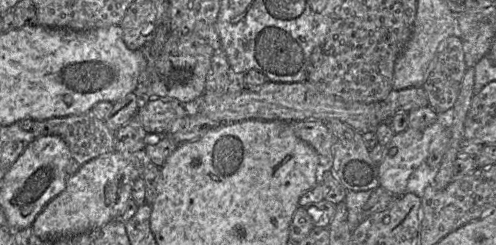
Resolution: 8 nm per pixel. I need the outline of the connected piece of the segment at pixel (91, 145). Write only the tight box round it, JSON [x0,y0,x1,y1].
[31,109,115,165]

